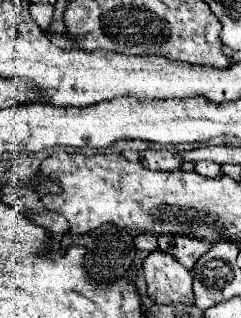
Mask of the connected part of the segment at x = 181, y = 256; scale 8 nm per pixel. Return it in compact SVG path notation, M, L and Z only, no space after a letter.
M161 235L159 237L159 249L173 255L181 265L185 265L189 271L197 263L197 259L207 253L213 247L211 241L207 239L193 239L185 235Z

